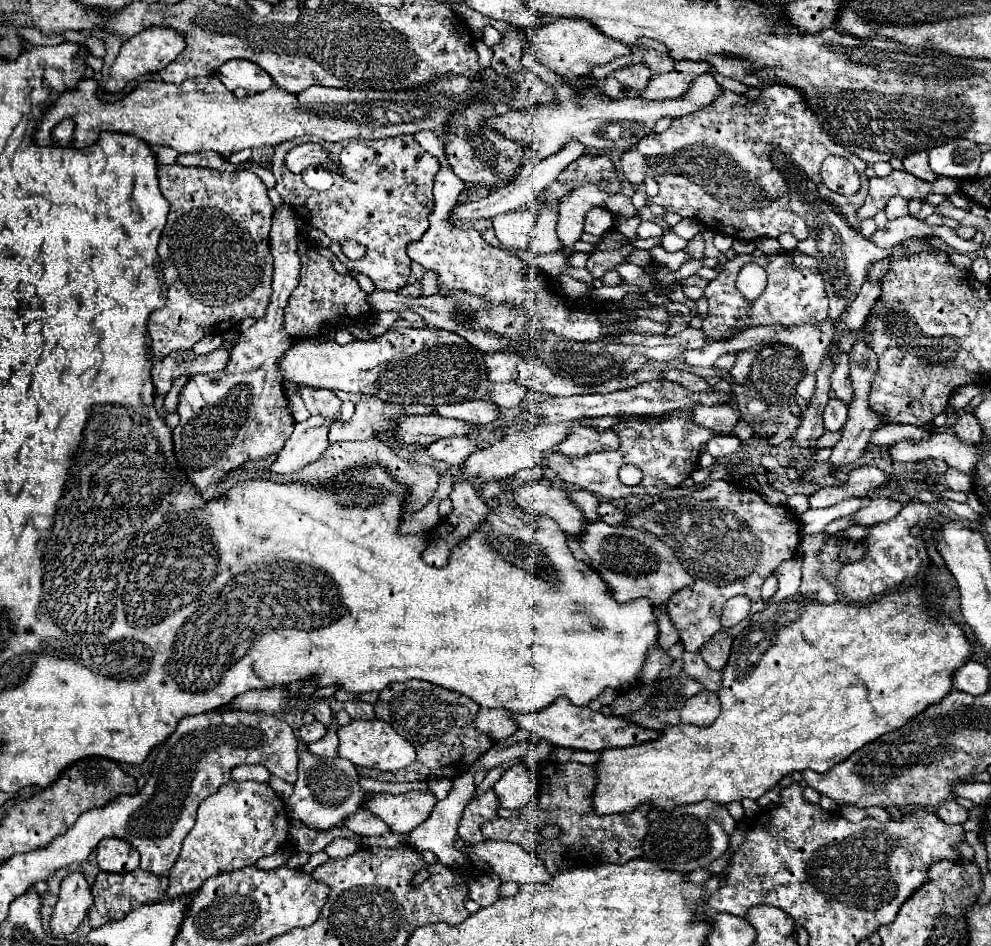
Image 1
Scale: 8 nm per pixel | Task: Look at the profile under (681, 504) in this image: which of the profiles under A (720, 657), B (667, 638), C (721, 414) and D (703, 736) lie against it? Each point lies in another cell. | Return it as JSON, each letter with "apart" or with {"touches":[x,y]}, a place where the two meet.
{"A":{"touches":[710,638]},"B":{"touches":[672,622]},"C":"apart","D":{"touches":[759,611]}}

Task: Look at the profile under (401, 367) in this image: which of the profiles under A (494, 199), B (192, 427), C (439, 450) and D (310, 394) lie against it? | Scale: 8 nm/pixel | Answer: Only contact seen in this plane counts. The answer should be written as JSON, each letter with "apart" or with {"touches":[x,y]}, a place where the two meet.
{"A":"apart","B":{"touches":[282,358]},"C":"apart","D":{"touches":[316,388]}}

